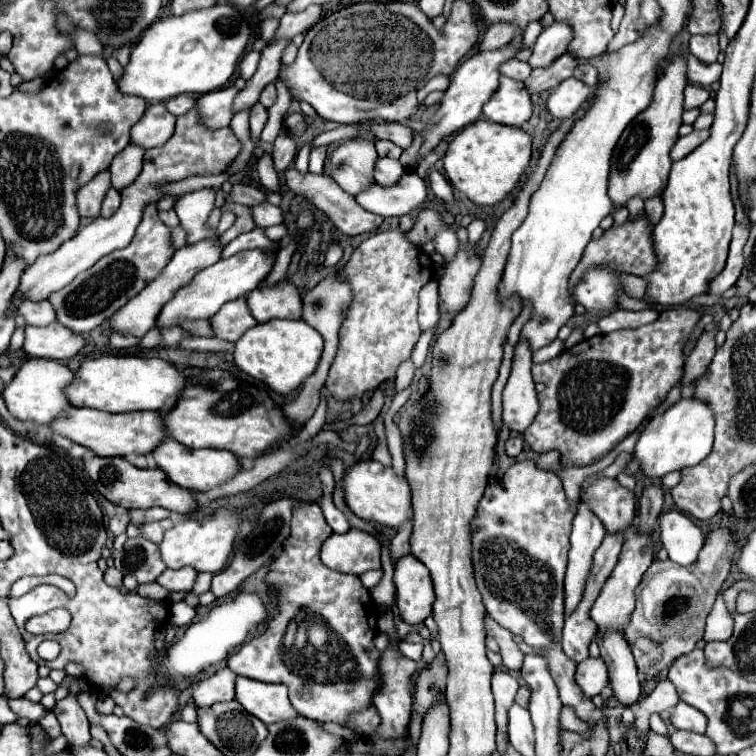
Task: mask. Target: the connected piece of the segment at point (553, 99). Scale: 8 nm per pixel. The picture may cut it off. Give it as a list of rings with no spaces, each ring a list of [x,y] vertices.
[[[570,77],[568,81],[564,81],[560,87],[556,87],[552,93],[550,93],[550,99],[548,99],[548,109],[554,117],[558,119],[568,119],[572,117],[578,107],[588,99],[590,95],[590,87],[574,77]]]

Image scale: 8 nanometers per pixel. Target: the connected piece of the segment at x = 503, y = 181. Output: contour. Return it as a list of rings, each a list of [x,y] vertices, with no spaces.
[[[478,119],[454,137],[442,161],[452,187],[464,193],[470,201],[488,207],[500,203],[516,187],[530,163],[530,155],[532,139],[526,131]]]

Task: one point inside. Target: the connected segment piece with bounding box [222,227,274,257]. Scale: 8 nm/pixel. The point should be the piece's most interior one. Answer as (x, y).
(255, 238)

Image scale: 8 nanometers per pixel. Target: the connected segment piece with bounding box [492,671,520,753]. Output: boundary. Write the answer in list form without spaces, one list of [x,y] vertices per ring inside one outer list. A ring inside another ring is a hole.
[[[496,671],[492,677],[492,693],[496,699],[496,723],[498,723],[496,743],[498,743],[500,753],[504,753],[504,741],[508,739],[508,735],[506,735],[506,721],[508,721],[506,713],[508,713],[510,703],[514,701],[518,687],[520,685],[518,685],[516,677],[508,671]]]

